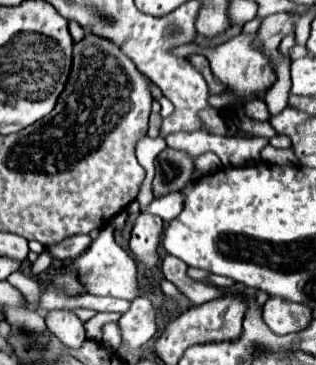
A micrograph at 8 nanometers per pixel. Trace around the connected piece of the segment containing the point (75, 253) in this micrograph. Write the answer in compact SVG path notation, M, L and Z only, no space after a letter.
M75 235L75 237L67 237L65 241L53 247L47 247L47 251L59 261L69 261L69 259L77 259L79 255L83 255L89 249L91 241L93 239L89 235Z

